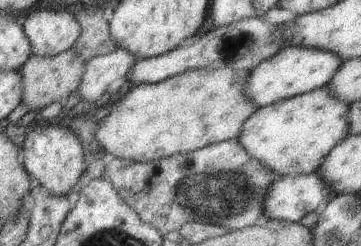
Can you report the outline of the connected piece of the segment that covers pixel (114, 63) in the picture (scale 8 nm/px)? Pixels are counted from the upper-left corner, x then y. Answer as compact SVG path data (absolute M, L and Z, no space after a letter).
M118 47L113 53L101 54L90 59L78 91L84 101L98 101L107 92L110 83L128 77L138 59L130 52Z

